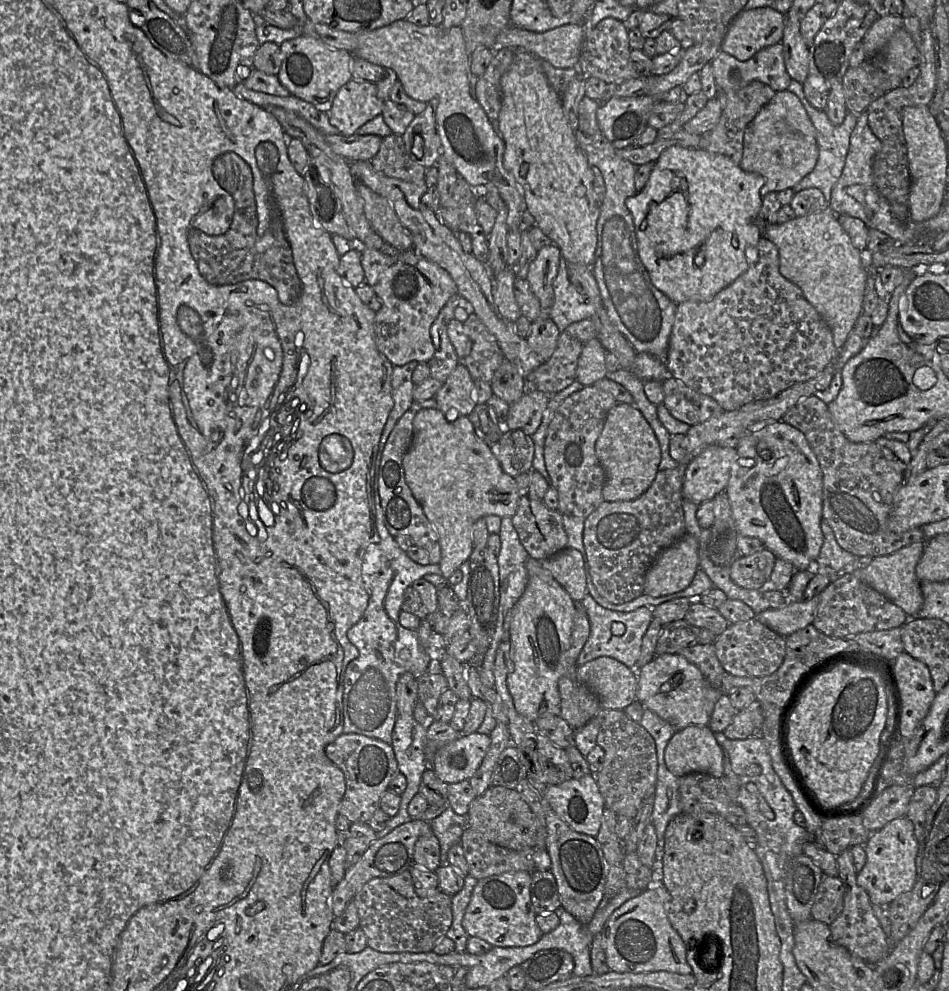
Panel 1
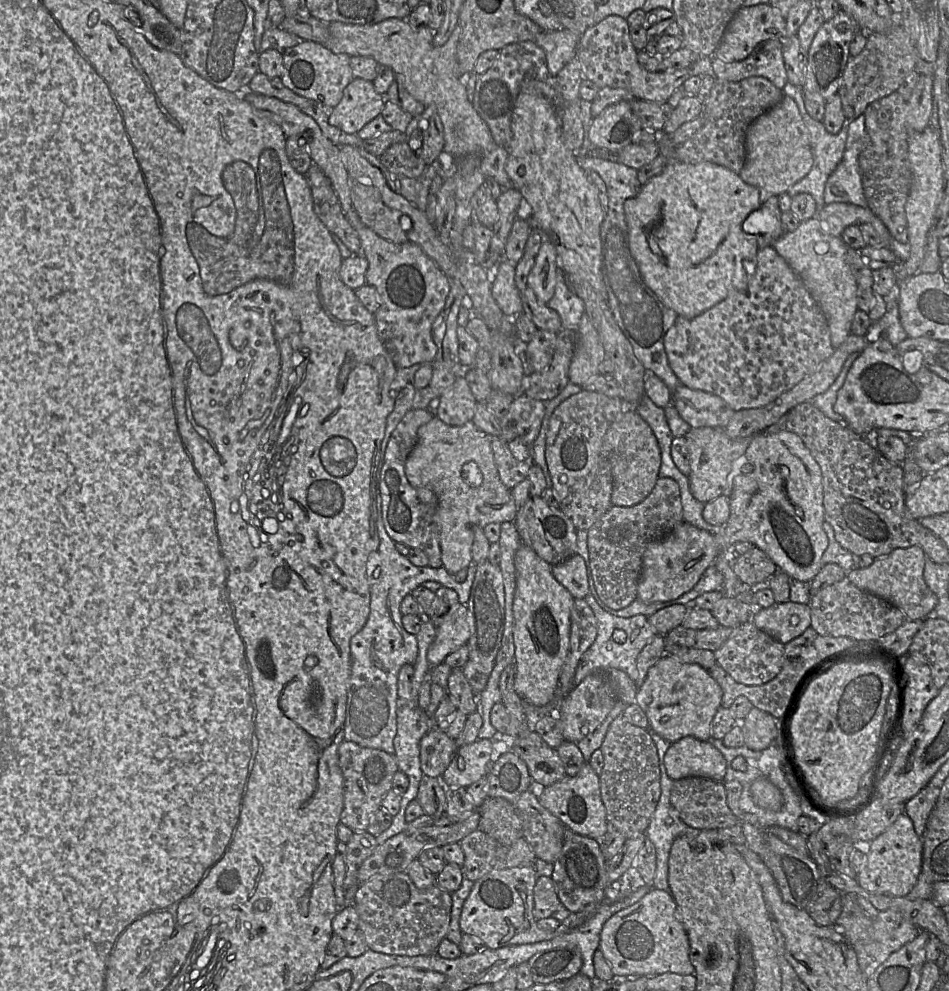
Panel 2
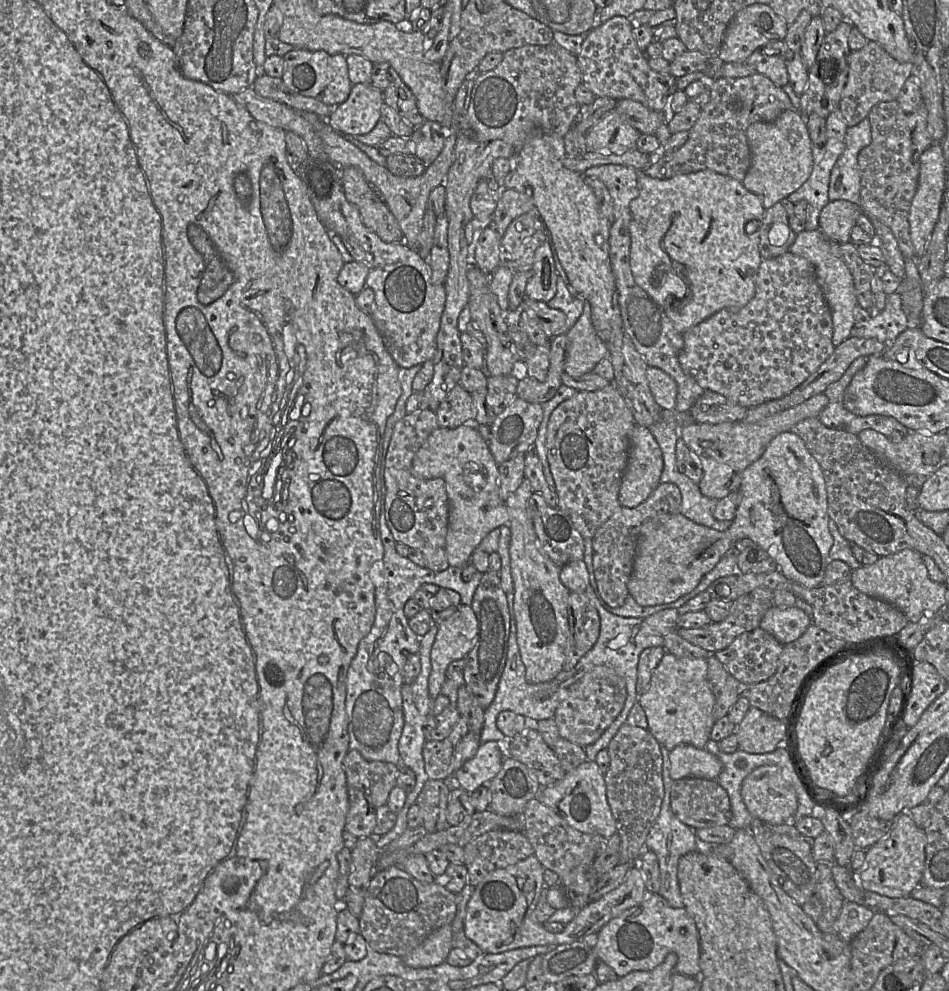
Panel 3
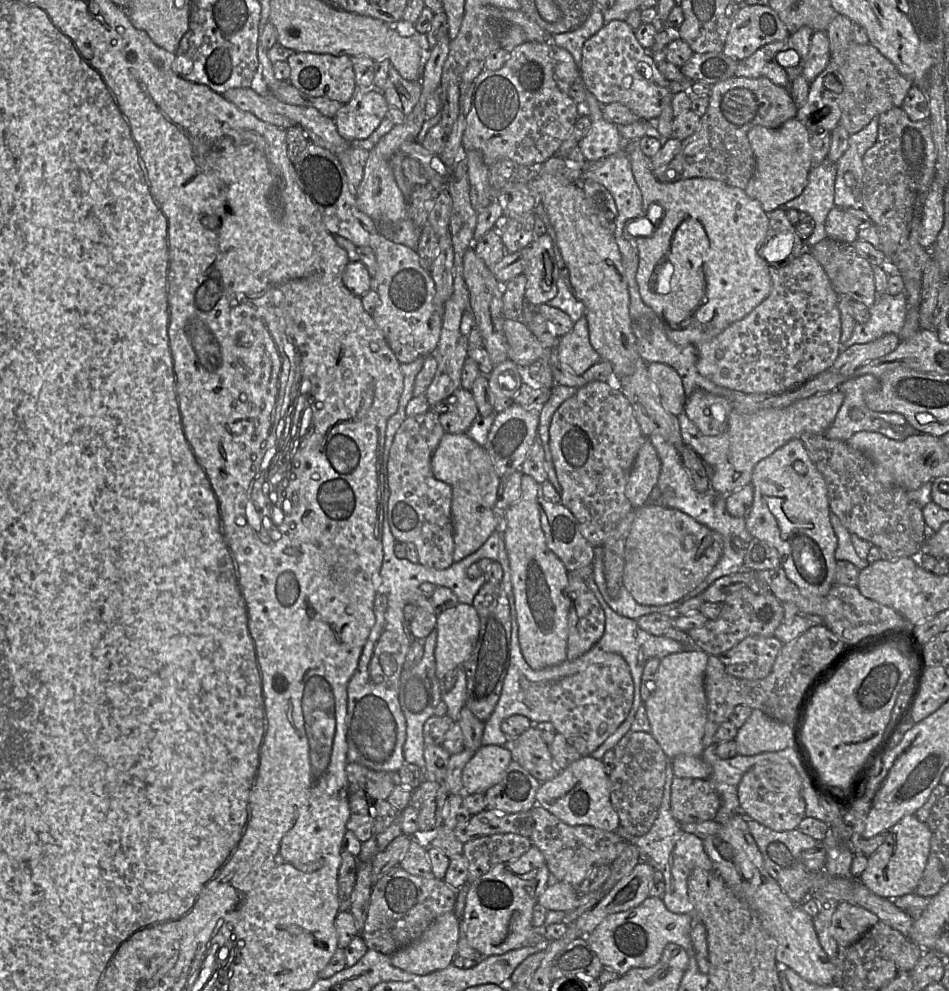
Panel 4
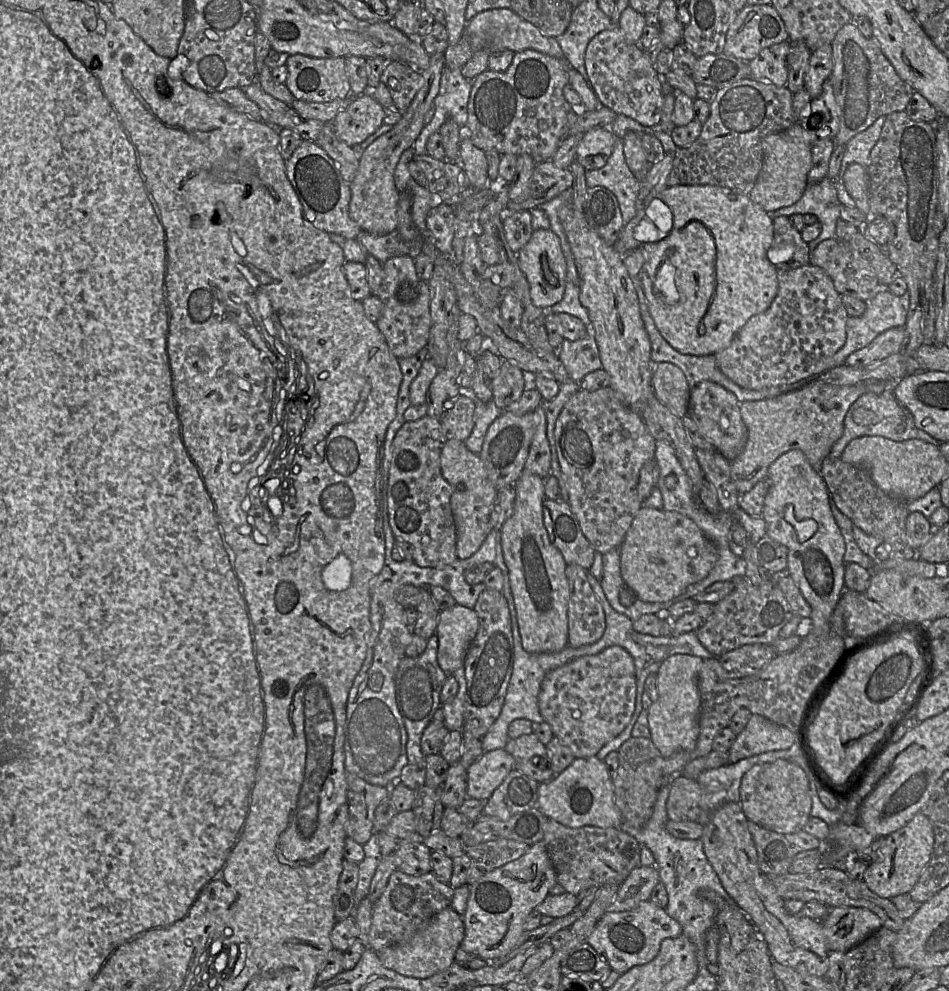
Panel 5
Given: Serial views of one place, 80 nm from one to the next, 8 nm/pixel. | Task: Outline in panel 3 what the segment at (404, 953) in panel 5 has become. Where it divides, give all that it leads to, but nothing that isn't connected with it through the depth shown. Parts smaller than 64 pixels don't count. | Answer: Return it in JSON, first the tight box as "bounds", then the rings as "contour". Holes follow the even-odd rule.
{"bounds":[403,924,452,968],"contour":[[[452,924],[432,932],[417,948],[405,955],[403,962],[412,968],[428,968],[447,961],[452,950]]]}

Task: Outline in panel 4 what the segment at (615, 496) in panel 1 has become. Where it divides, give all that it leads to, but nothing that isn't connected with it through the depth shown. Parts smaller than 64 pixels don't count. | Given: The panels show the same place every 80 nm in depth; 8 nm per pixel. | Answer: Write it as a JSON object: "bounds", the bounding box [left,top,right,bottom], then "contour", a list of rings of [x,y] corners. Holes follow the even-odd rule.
{"bounds":[625,438,661,509],"contour":[[[649,438],[642,444],[625,488],[625,495],[634,509],[648,503],[653,488],[657,485],[661,461]]]}

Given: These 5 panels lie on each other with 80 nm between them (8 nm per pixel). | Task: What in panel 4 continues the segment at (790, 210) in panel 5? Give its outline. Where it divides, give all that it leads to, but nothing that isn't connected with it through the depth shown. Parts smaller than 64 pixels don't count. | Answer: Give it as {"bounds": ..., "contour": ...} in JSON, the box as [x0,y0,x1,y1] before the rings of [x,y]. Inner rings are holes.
{"bounds":[779,158,836,248],"contour":[[[828,158],[818,165],[813,165],[803,192],[779,207],[785,211],[794,209],[806,212],[811,216],[814,230],[806,240],[807,248],[812,248],[827,238],[825,221],[830,210],[835,207],[835,176],[836,164]]]}

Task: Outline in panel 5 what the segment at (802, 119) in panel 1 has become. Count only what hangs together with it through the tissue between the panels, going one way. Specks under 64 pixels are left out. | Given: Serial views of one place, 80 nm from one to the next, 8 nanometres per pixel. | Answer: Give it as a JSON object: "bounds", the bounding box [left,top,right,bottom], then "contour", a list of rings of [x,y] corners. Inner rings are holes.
{"bounds":[748,122,812,213],"contour":[[[798,122],[786,130],[766,136],[762,141],[762,167],[748,194],[751,201],[767,213],[797,202],[808,185],[808,172],[812,162],[811,146],[807,134]]]}

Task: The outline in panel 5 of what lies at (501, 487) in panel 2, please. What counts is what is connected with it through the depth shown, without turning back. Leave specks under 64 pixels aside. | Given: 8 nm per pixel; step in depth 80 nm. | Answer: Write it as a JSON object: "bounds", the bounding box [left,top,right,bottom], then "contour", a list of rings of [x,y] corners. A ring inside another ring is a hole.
{"bounds":[440,439,497,559],"contour":[[[451,439],[443,446],[440,456],[441,473],[453,487],[451,510],[457,534],[457,557],[467,559],[475,554],[492,531],[490,513],[497,496],[497,489],[488,477],[480,455],[471,452],[464,442]]]}

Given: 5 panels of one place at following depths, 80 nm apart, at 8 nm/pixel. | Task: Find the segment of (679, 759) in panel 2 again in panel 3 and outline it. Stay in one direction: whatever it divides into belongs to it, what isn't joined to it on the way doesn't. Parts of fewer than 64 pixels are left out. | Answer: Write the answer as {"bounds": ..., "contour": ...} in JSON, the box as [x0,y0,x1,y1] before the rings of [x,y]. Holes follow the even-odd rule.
{"bounds":[669,744,722,780],"contour":[[[680,744],[669,751],[670,777],[672,780],[682,778],[701,778],[716,780],[722,771],[722,763],[715,755],[708,752],[705,748],[698,749],[689,744]]]}

